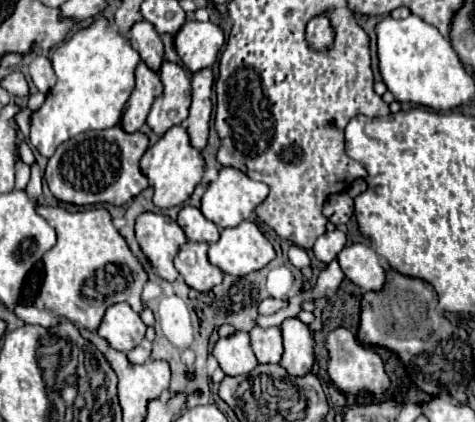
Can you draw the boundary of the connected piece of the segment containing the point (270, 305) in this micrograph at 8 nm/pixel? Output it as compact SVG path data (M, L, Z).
M268 297L268 299L264 299L264 301L260 303L258 311L260 311L262 315L272 315L272 313L276 313L278 309L284 309L284 307L288 307L288 301L284 301L284 299L274 299L274 297Z

